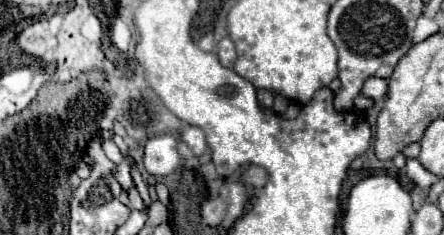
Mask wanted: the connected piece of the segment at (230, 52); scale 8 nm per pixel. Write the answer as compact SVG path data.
M223 38L219 42L219 48L217 48L217 54L219 54L219 60L225 68L233 68L235 60L237 60L237 52L235 52L235 46L233 46L233 40L231 38Z

